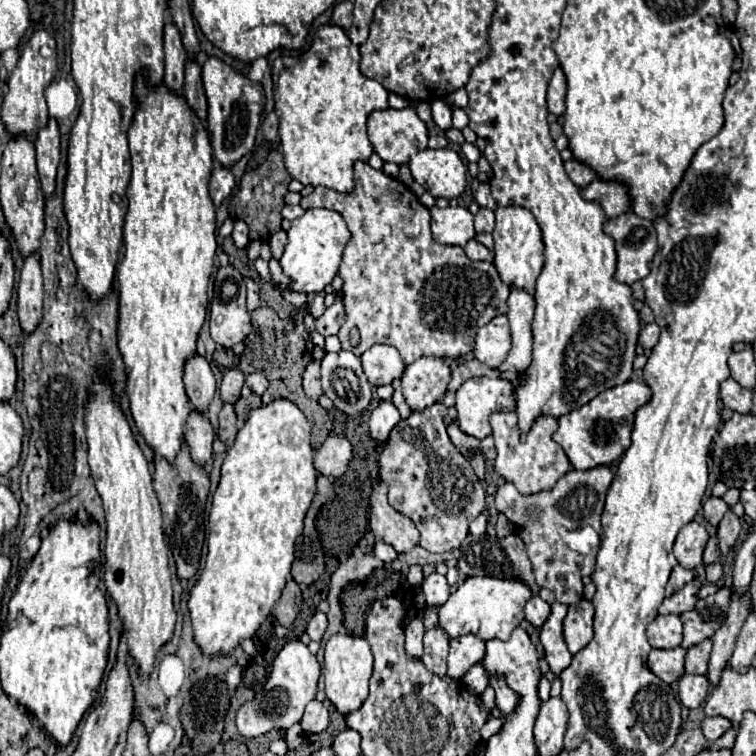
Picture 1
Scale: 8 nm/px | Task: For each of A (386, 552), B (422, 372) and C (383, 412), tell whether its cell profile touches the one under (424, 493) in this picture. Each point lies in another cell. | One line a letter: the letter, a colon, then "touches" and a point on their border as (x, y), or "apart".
A: apart
B: touches (426, 408)
C: touches (392, 429)

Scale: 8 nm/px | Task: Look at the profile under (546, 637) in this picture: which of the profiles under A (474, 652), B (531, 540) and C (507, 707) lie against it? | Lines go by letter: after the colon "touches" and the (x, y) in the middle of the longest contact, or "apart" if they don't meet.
A: apart
B: touches (561, 603)
C: apart

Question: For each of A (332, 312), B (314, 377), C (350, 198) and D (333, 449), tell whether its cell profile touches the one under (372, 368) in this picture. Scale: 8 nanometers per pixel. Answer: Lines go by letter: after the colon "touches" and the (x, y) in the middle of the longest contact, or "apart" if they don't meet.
A: apart
B: apart
C: touches (387, 344)
D: apart

